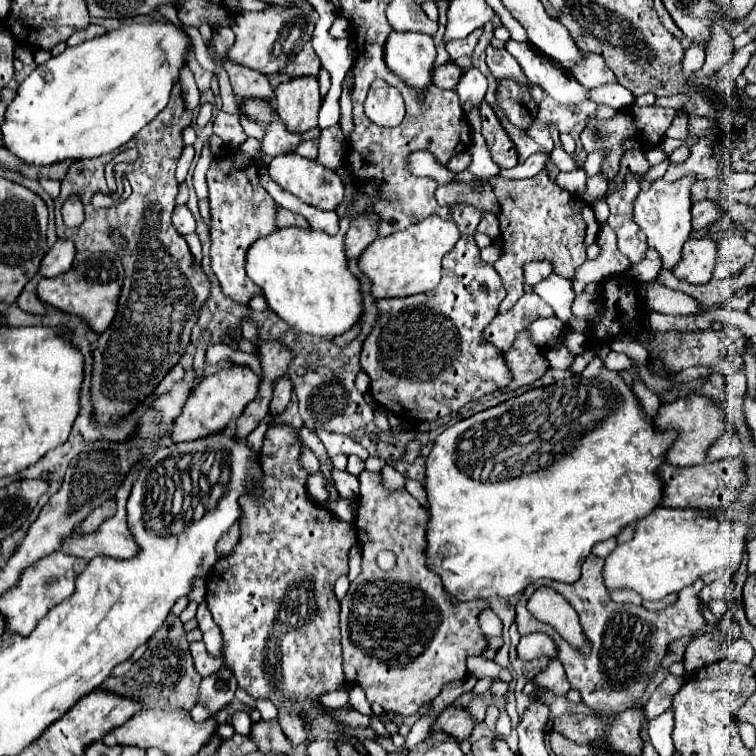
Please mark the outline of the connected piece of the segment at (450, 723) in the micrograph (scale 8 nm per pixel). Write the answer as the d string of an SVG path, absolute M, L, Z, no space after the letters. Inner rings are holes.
M447 706L433 720L429 728L429 736L435 736L435 732L443 732L449 738L463 742L471 734L471 730L473 730L473 720L467 714L467 710L457 710L453 706Z

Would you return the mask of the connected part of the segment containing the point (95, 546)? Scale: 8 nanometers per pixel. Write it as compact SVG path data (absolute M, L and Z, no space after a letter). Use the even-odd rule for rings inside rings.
M137 462L121 488L117 490L117 512L111 520L103 522L103 528L95 532L95 536L79 536L79 530L75 530L67 540L63 540L63 546L69 548L71 556L93 560L95 556L109 556L117 560L133 558L139 552L137 542L133 540L129 528L127 528L127 498L135 480L135 474L143 468L143 462Z

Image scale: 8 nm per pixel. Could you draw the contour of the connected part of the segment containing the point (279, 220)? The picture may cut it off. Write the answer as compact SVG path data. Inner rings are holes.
M277 206L277 214L275 214L275 226L277 228L285 228L285 226L299 226L299 228L309 228L307 220L303 220L303 216L293 214L281 206Z

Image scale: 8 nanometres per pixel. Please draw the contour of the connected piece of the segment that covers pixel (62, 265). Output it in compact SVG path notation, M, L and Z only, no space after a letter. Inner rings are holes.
M57 240L53 248L47 252L47 256L43 258L39 274L45 278L61 276L71 270L73 258L75 258L75 246L71 244L71 240Z

